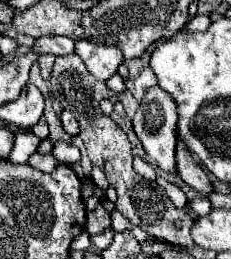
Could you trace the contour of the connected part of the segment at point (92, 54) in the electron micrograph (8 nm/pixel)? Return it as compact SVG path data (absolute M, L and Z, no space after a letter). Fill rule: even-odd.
M76 42L76 54L84 60L90 74L102 82L112 78L124 62L124 56L116 46L98 46L94 42Z

